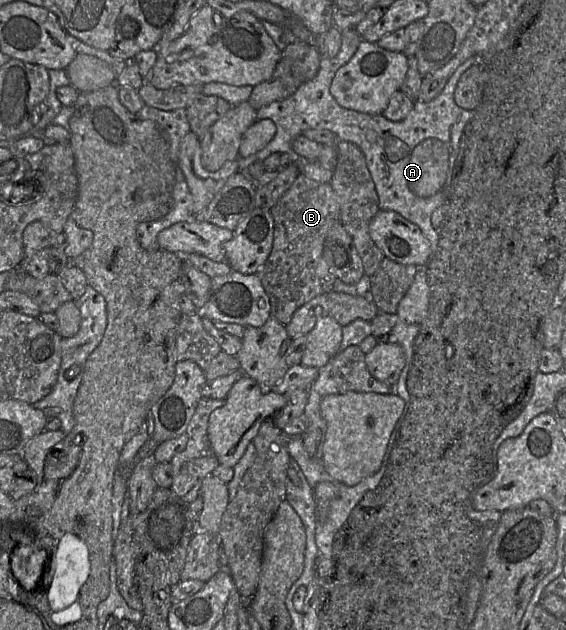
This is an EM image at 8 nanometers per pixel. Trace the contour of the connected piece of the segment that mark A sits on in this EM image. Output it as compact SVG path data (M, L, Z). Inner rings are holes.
M355 29L342 31L342 44L338 54L333 57L322 57L317 75L300 85L297 91L281 101L267 104L257 110L257 121L271 119L277 127L273 139L260 151L248 157L238 158L238 172L245 171L257 161L264 161L272 153L287 153L291 162L298 166L302 173L302 167L309 162L299 156L292 149L292 141L308 129L326 129L334 133L339 141L347 141L360 148L365 156L366 164L374 181L379 198L379 209L394 211L417 225L431 244L432 255L439 245L439 231L432 226L431 217L433 212L449 200L451 194L451 179L453 177L455 161L458 154L459 144L466 125L473 118L474 111L459 107L454 101L454 91L461 75L471 66L479 64L479 57L471 57L456 68L450 76L442 92L429 102L414 101L414 107L408 116L398 122L393 122L380 115L370 115L341 107L330 93L332 80L340 67L345 65L355 54L362 36Z

